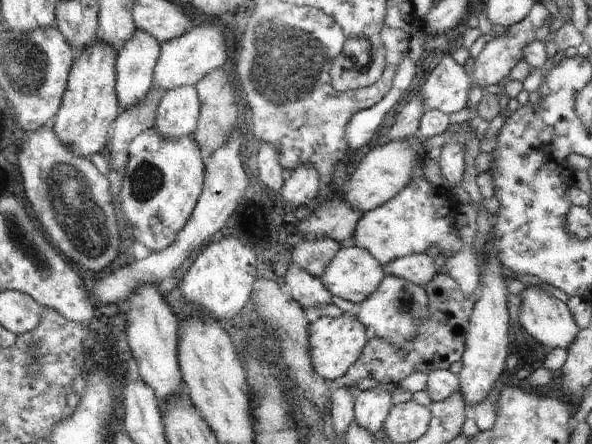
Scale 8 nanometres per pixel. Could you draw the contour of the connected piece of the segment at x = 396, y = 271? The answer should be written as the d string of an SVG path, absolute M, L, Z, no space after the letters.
M420 252L412 254L396 260L388 266L384 266L387 274L394 274L394 276L404 278L408 282L418 284L425 287L430 284L436 275L440 272L438 266L435 266L434 259Z

